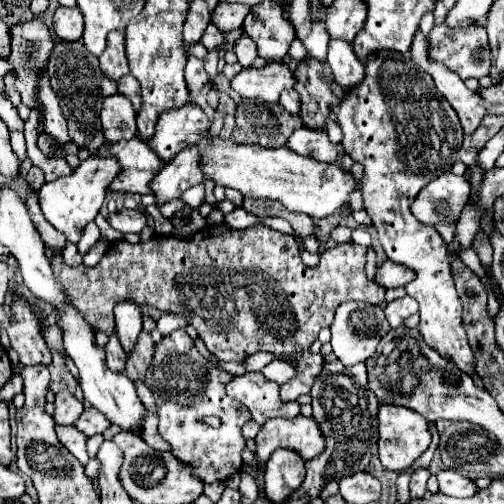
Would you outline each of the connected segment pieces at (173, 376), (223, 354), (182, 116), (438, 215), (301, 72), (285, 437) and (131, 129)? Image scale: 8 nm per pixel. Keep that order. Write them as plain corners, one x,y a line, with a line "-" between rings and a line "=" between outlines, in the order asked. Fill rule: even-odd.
176,329
170,335
166,335
158,345
156,345
156,355
152,359
152,367
150,367
150,375
146,377
146,387
152,391
156,405
158,405
158,419
160,419
160,435
162,439
166,439
172,445
172,455
190,465
192,473
196,477
200,477
206,483
214,483
214,481
226,481
230,479
234,473
238,473
242,469
242,449
244,449
244,437
242,437
242,425
246,421
250,421
250,413
248,409
226,395
224,387
228,381
232,381
234,375
220,371
216,367
212,367
194,347
194,341
190,339
190,335
184,329
-
210,415
218,415
222,419
220,427
212,427
206,423
206,417
=
222,223
206,225
182,241
168,235
154,235
152,239
136,245
124,239
110,243
106,255
96,267
68,267
62,263
62,255
54,253
52,269
56,279
62,283
66,297
74,301
76,309
80,309
92,329
104,331
106,335
112,335
116,329
112,313
114,305
120,301
132,301
138,307
156,307
158,311
184,315
186,321
198,331
200,339
206,343
206,349
218,361
242,363
256,351
270,351
282,357
292,357
294,353
296,359
290,363
296,367
296,377
280,385
280,399
288,403
296,401
304,393
310,393
316,375
322,371
322,355
310,353
310,347
318,339
318,331
322,327
330,327
336,307
354,299
370,305
384,303
384,289
366,279
366,251
368,247
356,245
352,241
342,243
324,251
320,265
312,269
302,263
298,243
292,235
274,231
266,225
254,225
240,231
=
188,103
180,109
164,111
156,123
152,141
146,141
162,161
172,161
186,143
196,141
204,129
210,127
206,113
196,105
=
456,162
450,169
452,173
440,175
418,193
412,203
412,213
420,223
430,227
440,221
448,221
452,225
458,223
458,217
470,197
470,183
464,177
458,177
465,170
464,163
=
308,57
298,65
294,77
294,89
300,93
302,99
300,117
304,125
310,129
326,129
330,107
338,103
338,99
330,91
330,83
334,81
334,77
328,69
328,63
=
298,415
294,419
270,419
256,435
256,455
266,463
276,449
292,449
300,453
304,461
310,461
322,453
324,437
312,417
=
122,93
106,97
100,111
100,123
108,143
132,139
136,135
136,113
128,97
124,97

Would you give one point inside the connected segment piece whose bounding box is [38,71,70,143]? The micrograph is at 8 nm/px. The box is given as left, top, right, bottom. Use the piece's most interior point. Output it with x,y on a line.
54,122

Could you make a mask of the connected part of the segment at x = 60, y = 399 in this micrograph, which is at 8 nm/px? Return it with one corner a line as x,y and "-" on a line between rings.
62,389
60,393
56,393
54,405
56,405
54,421
60,423
60,425
74,423
80,417
80,413
84,411
84,405
68,389

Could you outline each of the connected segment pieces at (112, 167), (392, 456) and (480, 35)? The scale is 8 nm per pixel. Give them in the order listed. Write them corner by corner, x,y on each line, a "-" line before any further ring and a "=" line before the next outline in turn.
92,155
86,161
82,161
80,167
72,175
60,177
52,183
44,183
38,191
38,201
40,201
40,207
42,207
46,221
54,229
64,233
70,243
78,243
84,225
94,221
94,217
98,215
98,211
106,199
106,189
110,187
112,179
118,173
120,173
120,165
116,159
112,159
112,157
100,159
100,157
=
380,405
378,413
378,451
380,451
380,461
384,469
388,471
406,471
412,467
412,463
428,449
432,435
428,429
428,421
420,417
420,413
412,409
400,409
394,405
=
436,25
430,35
428,35
428,59
442,63
444,67
452,69
454,73
458,73
462,79
480,79
484,75
488,75
490,71
490,47
488,47
488,37
484,33
484,27
474,25
468,29
448,29
448,25

